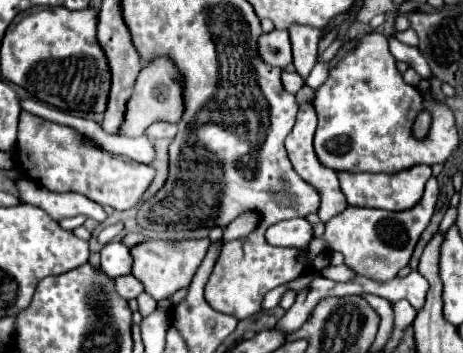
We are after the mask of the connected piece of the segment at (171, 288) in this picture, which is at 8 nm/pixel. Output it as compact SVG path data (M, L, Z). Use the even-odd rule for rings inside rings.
M208 238L204 240L146 240L132 248L132 256L134 256L132 274L144 284L144 290L156 302L166 300L172 294L176 294L176 290L188 288L200 262L204 260L204 254L208 252L208 246L210 246Z

